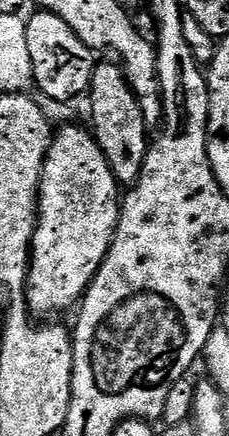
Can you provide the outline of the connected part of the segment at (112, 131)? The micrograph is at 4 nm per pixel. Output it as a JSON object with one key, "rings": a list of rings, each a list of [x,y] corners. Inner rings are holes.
{"rings":[[[101,62],[96,65],[89,89],[91,120],[95,123],[96,137],[111,164],[111,169],[114,170],[116,180],[120,185],[131,188],[138,182],[143,170],[151,145],[151,134],[140,102],[125,76],[124,69],[118,63],[115,64]]]}

